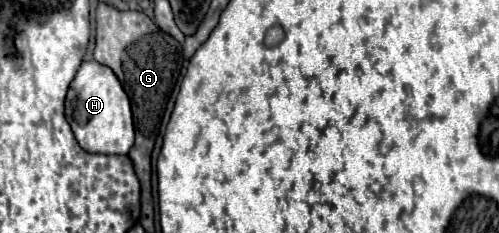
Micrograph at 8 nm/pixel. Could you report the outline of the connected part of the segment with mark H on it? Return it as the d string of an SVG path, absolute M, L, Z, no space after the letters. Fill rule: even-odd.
M82 62L66 96L66 120L86 152L128 154L134 144L134 122L130 100L116 74L98 62Z

